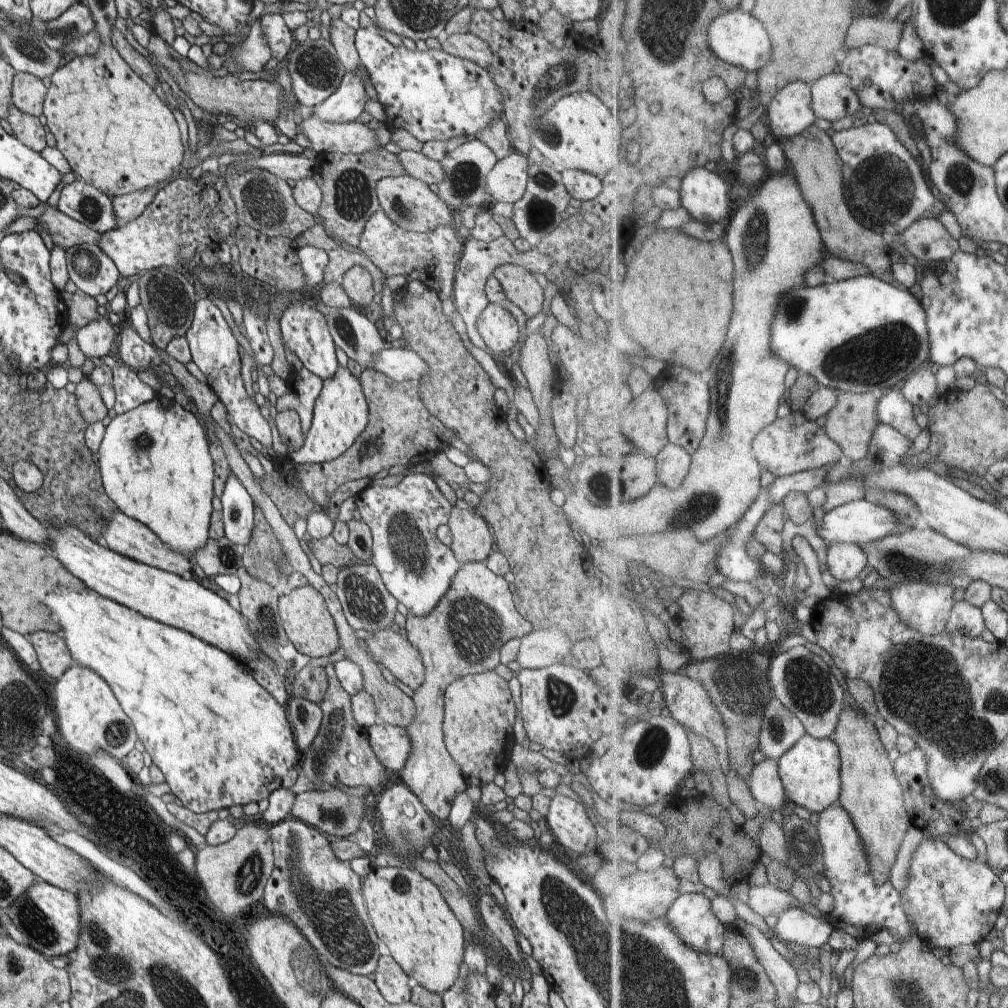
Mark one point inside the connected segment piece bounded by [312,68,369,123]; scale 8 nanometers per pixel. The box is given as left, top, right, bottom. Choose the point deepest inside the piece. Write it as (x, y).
(348, 102)

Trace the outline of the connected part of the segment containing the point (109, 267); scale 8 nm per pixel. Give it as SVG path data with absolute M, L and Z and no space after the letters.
M83 244L66 250L69 278L88 294L106 294L118 282L119 270L97 244Z

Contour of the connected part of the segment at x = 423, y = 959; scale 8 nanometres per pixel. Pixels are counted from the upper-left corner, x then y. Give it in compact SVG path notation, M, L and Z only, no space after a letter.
M410 863L399 868L372 868L372 871L362 880L362 896L364 896L368 916L379 940L388 946L390 956L400 964L402 970L410 978L417 980L418 984L426 990L442 995L460 976L459 972L468 938L462 924L446 904L438 887L424 878Z

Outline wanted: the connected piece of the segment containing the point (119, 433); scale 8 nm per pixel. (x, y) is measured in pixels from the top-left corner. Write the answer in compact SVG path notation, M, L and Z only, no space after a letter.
M156 395L152 400L129 410L121 415L116 415L114 419L111 420L110 424L105 427L104 438L102 439L102 444L98 448L96 456L99 463L100 474L102 474L102 482L104 482L104 488L106 488L106 494L110 496L110 500L116 504L118 510L122 511L126 516L142 522L144 526L148 526L158 538L168 548L180 552L180 554L186 554L188 557L194 557L196 550L204 548L208 540L208 528L210 528L210 518L212 514L212 498L214 498L214 462L210 452L208 450L208 439L206 438L207 427L200 424L198 418L184 407L178 406L173 400L169 400L165 397Z

